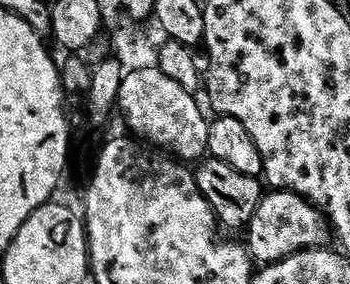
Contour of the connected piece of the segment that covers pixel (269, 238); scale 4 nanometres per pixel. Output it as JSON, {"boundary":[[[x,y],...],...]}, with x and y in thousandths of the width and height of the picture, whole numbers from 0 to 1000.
{"boundary":[[[823,665],[754,676],[751,697],[734,715],[734,743],[723,743],[700,799],[703,820],[700,873],[729,926],[800,919],[854,877],[909,877],[931,866],[951,835],[946,782],[931,757],[891,708],[874,708]]]}

